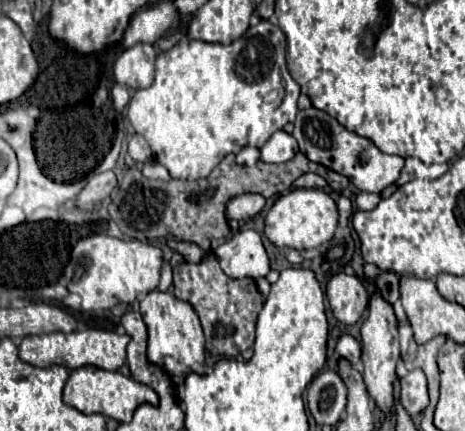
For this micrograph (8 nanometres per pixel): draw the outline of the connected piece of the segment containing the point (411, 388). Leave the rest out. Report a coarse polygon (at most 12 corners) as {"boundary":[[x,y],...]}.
{"boundary":[[420,369],[400,379],[400,401],[410,415],[428,405]]}

